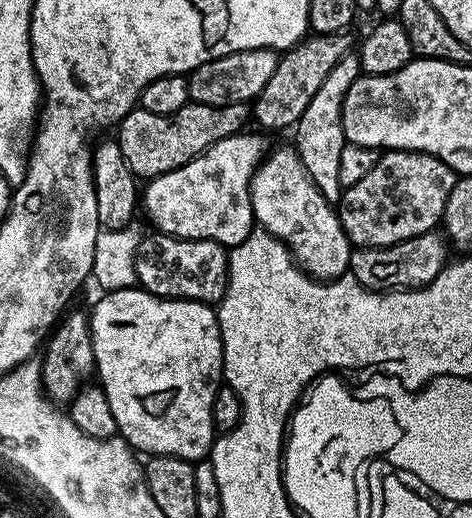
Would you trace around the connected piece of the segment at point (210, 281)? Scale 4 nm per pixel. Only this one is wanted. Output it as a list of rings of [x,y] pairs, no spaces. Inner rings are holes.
[[[157,231],[143,236],[136,251],[138,285],[158,297],[173,297],[180,301],[217,303],[226,293],[228,272],[227,246],[208,239],[184,239]]]

